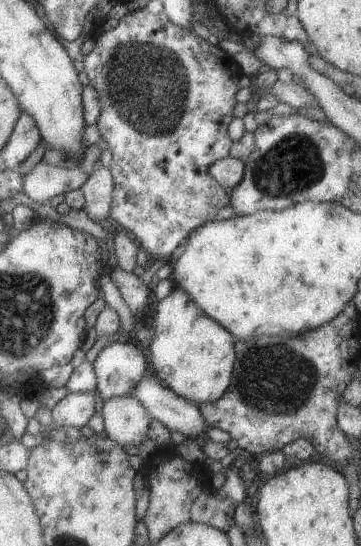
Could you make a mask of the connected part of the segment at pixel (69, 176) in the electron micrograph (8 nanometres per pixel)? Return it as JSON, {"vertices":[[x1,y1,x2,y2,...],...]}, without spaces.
{"vertices":[[38,162,26,176,22,175,22,192,32,201,54,203,66,192,78,189,87,178,78,167,64,168]]}

